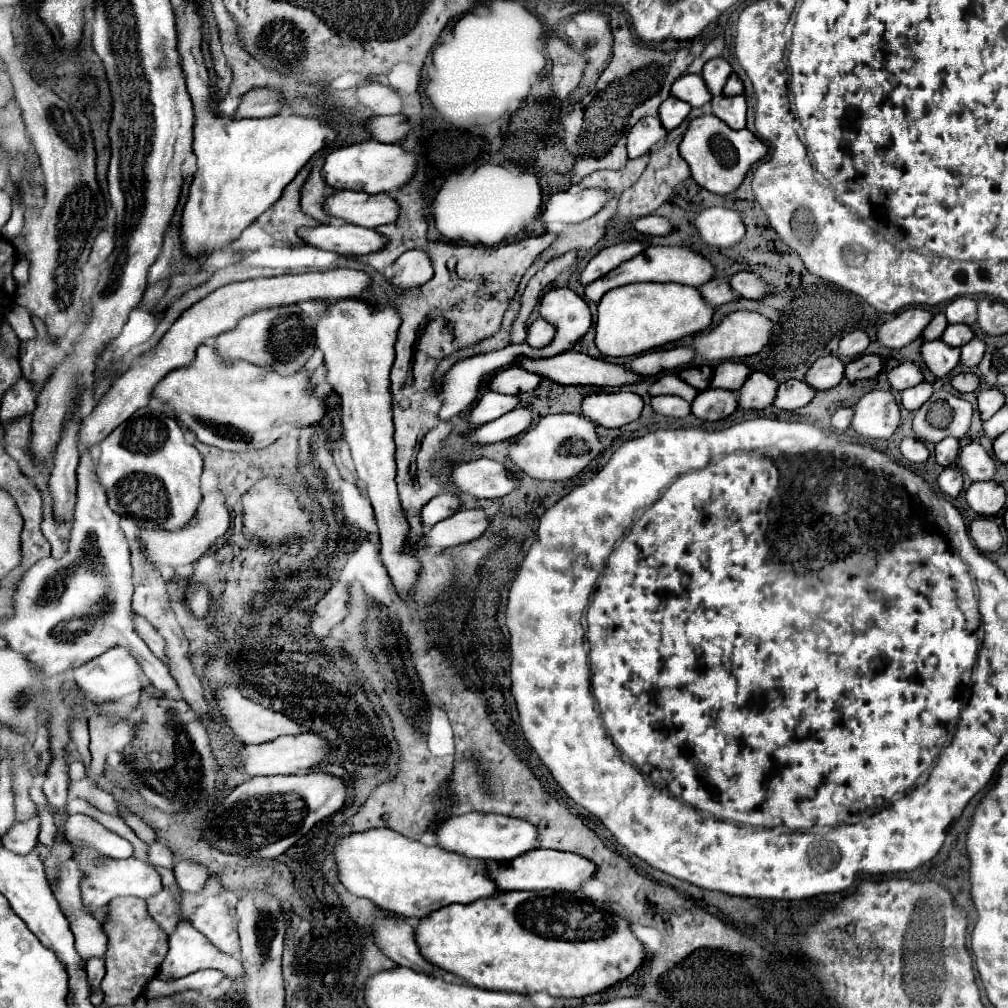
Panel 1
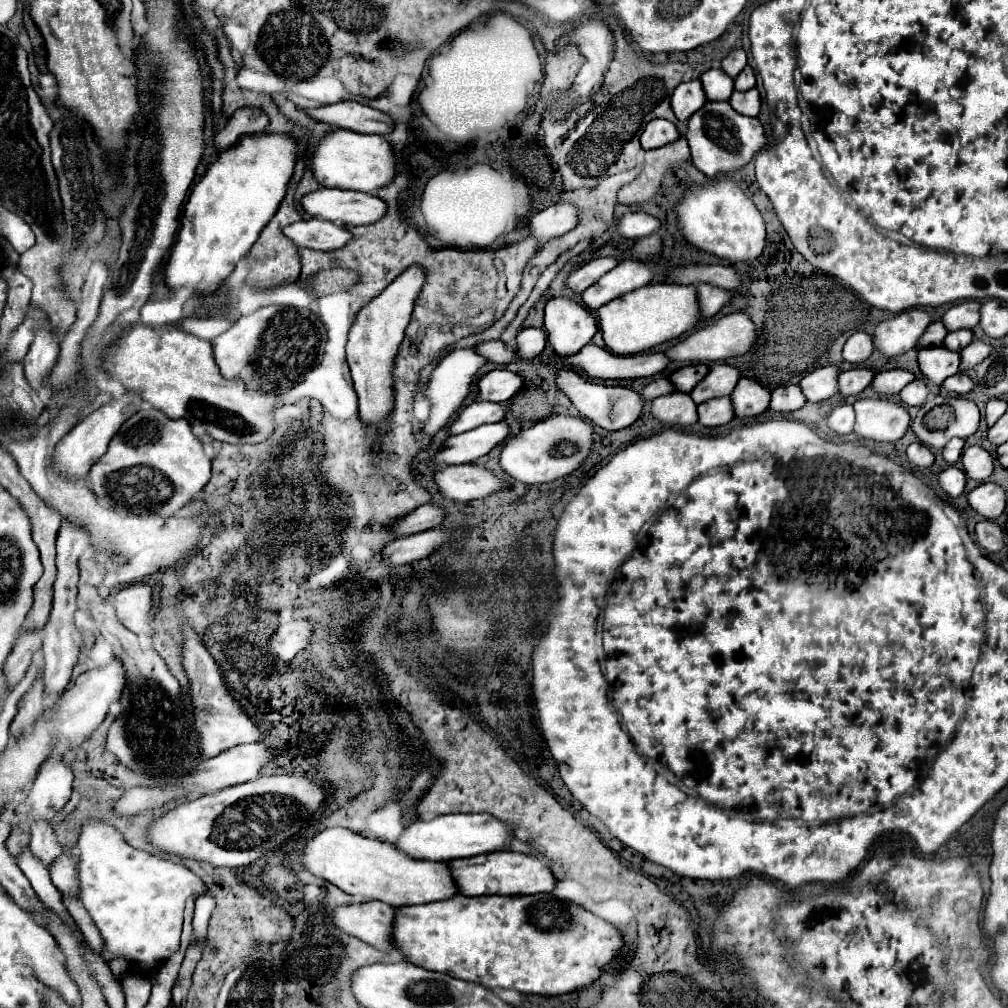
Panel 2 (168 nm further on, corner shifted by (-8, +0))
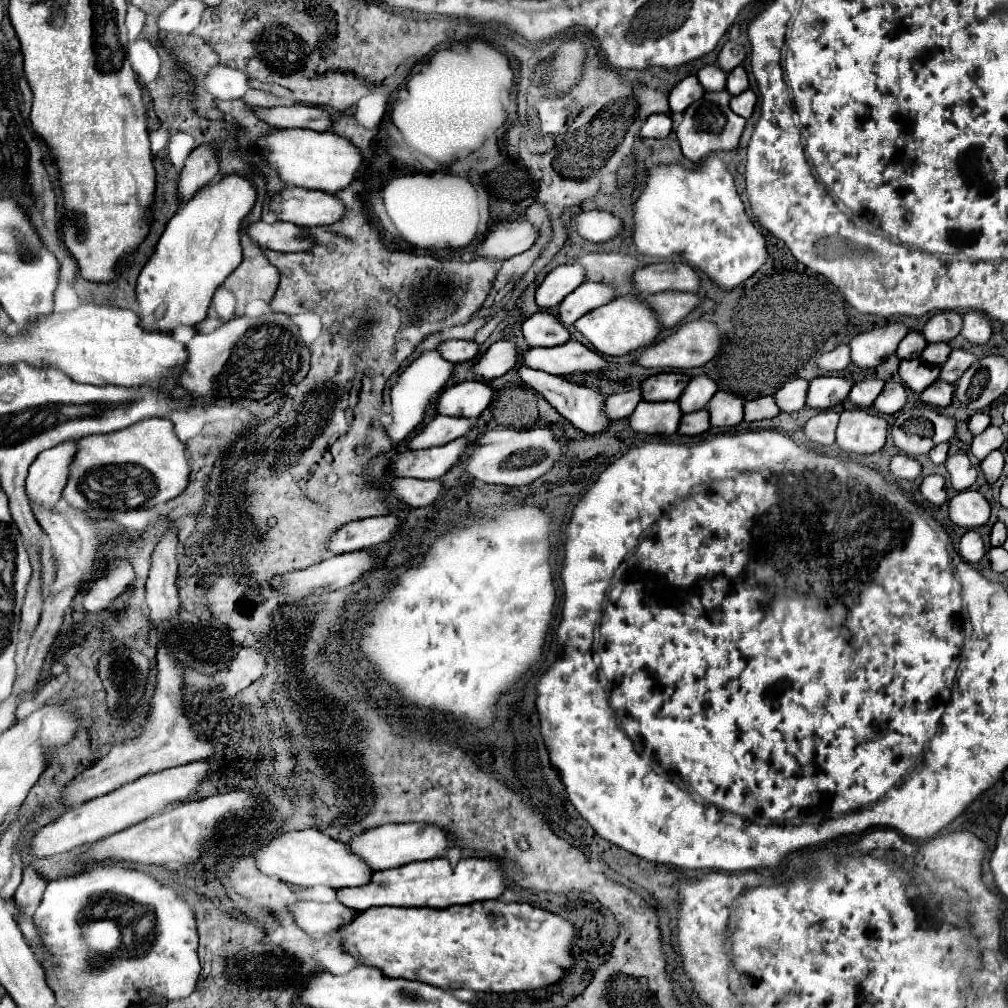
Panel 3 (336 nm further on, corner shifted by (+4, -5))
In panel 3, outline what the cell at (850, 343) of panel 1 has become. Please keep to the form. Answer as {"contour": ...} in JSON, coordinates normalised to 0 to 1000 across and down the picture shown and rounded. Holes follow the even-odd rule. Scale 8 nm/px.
{"contour":[[[839,341],[827,345],[825,349],[819,349],[810,357],[810,363],[819,369],[835,369],[843,361],[843,345]]]}

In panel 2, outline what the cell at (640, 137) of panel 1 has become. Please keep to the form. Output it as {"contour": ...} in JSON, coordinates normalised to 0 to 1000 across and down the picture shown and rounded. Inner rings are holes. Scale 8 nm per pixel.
{"contour":[[[647,118],[639,132],[635,134],[635,142],[637,148],[651,148],[655,144],[663,144],[667,140],[673,138],[673,130],[669,126],[669,122],[661,120],[661,118]]]}

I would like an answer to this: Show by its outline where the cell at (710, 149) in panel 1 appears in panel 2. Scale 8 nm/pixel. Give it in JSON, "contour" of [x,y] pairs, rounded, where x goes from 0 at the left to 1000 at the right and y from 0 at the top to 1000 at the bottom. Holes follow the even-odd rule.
{"contour":[[[722,100],[714,102],[698,102],[687,118],[683,118],[683,144],[687,150],[687,162],[692,170],[696,170],[700,176],[708,178],[710,174],[728,172],[744,162],[744,158],[762,144],[762,138],[758,134],[758,128],[750,116],[738,116],[730,112]]]}

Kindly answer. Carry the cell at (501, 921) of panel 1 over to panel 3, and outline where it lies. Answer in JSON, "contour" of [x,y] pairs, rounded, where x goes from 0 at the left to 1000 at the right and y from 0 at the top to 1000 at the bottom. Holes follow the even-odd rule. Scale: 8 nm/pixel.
{"contour":[[[482,893],[482,895],[472,895],[472,897],[462,897],[462,899],[448,899],[442,903],[433,903],[433,901],[365,901],[361,905],[355,905],[353,913],[349,913],[347,917],[343,917],[341,921],[335,923],[337,931],[339,931],[339,942],[345,944],[347,948],[351,948],[355,954],[365,956],[365,958],[373,958],[383,970],[403,970],[403,972],[415,972],[415,974],[423,974],[435,980],[466,980],[470,984],[494,984],[494,986],[502,986],[502,984],[522,984],[522,982],[532,982],[544,976],[554,974],[560,964],[565,960],[567,956],[567,933],[571,929],[571,921],[560,913],[554,907],[546,907],[542,903],[530,901],[526,897],[500,897],[496,893]]]}

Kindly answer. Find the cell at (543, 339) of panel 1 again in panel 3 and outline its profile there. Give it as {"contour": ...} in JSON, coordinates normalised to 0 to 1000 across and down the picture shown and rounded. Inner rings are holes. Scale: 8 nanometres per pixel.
{"contour":[[[496,337],[488,341],[480,351],[472,355],[472,361],[468,363],[468,369],[474,377],[490,377],[500,373],[506,365],[512,361],[512,343],[506,337]]]}

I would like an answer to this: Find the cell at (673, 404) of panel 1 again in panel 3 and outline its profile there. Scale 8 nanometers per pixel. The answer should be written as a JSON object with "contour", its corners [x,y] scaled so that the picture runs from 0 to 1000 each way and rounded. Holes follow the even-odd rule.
{"contour":[[[635,399],[625,413],[625,423],[639,431],[659,431],[665,433],[673,427],[677,407],[673,399]]]}

